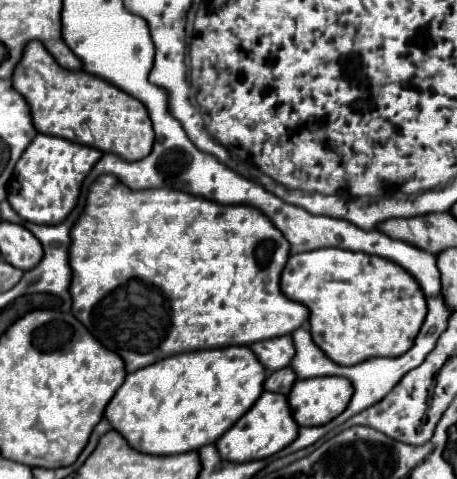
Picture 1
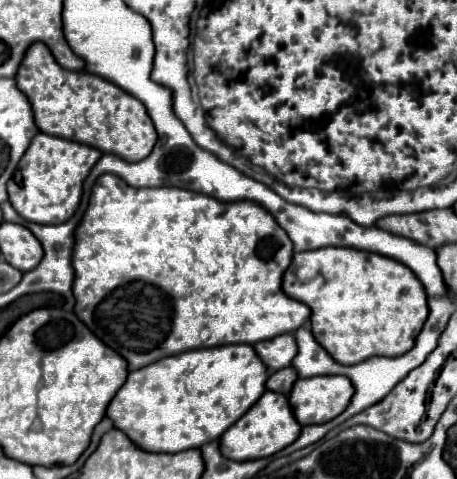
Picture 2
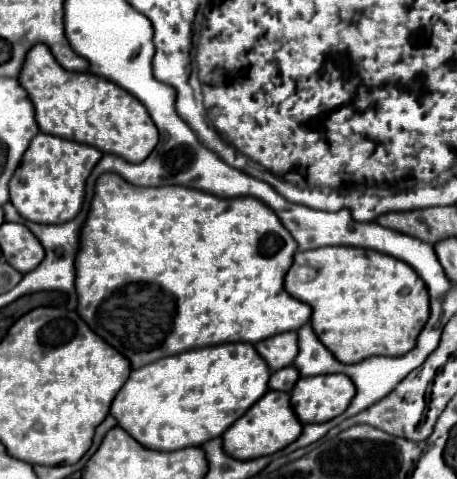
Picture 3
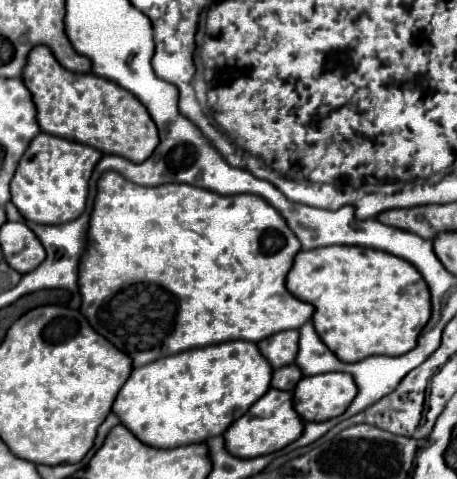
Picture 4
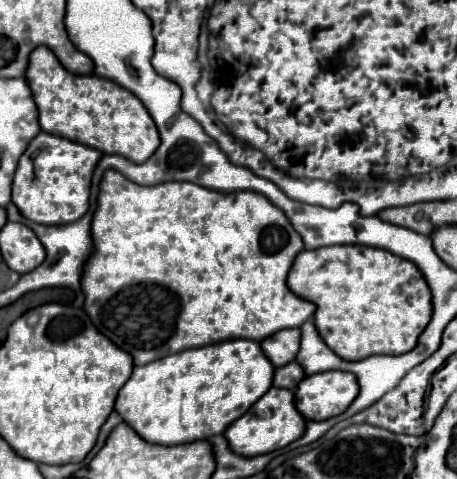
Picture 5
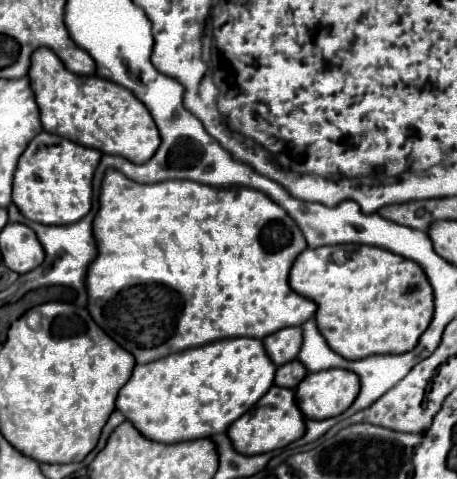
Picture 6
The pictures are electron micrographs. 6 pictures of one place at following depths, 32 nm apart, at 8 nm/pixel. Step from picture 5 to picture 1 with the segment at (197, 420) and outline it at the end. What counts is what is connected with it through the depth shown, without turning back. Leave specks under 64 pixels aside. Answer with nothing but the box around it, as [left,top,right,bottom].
[104,346,266,456]

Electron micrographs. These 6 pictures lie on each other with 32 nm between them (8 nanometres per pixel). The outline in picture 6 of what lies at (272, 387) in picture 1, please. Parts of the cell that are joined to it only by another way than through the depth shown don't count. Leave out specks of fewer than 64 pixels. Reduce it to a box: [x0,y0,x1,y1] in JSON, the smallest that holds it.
[274,360,306,388]

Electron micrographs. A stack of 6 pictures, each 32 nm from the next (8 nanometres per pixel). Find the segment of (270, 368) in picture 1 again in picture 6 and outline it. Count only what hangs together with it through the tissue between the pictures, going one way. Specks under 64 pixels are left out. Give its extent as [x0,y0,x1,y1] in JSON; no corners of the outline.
[262,328,302,366]

